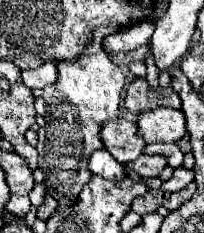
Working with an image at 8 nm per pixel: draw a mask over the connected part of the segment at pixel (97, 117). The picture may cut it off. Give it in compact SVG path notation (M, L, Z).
M105 51L81 55L77 61L59 61L57 69L57 81L43 89L47 113L45 127L37 131L37 151L47 193L59 203L59 207L67 207L77 203L77 195L83 185L93 179L93 173L89 173L89 157L93 151L105 147L101 143L101 125L105 125L107 119L119 117L119 99L125 77L119 65L115 65Z

